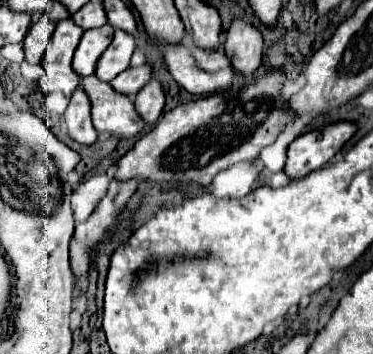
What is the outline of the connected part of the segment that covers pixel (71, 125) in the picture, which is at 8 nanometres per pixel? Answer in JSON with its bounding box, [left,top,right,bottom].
[65,87,97,145]

